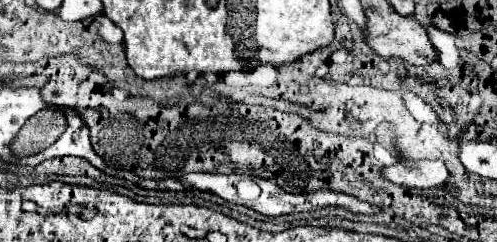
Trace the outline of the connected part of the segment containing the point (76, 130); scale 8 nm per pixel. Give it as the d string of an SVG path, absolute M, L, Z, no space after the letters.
M75 110L75 114L69 114L69 126L63 132L63 136L49 146L47 150L41 150L39 154L31 156L31 158L17 158L17 164L27 164L27 166L37 166L43 160L49 158L57 158L57 156L79 156L89 160L93 166L97 166L103 172L117 172L117 170L107 170L107 164L101 160L101 156L95 154L91 142L89 142L89 126L85 124L83 116Z

